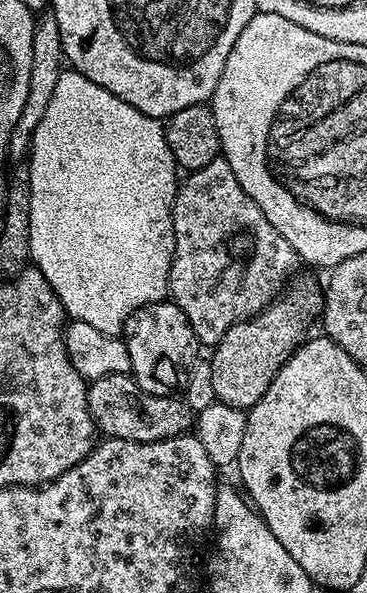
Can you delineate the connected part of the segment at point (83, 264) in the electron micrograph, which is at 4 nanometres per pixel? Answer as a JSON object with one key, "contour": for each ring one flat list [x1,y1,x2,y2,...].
{"contour":[[63,70,52,99,36,126,34,136,30,139,28,164,31,171,31,231,30,258,33,266,48,281,54,295,62,302,71,320,88,321,100,329,100,333,121,336,126,329,126,322,136,309,147,307,153,303,163,302,170,290,170,266,174,256,174,198,180,182,180,168,172,157,172,149,168,149,165,126,159,120,140,113,140,109,132,109,128,101,120,101,108,89,100,89,96,81,88,81,79,71]]}

